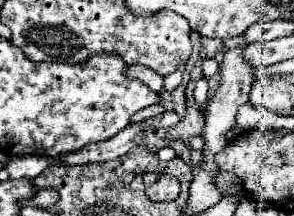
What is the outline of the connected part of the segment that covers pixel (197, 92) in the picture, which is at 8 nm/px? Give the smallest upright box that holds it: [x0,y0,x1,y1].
[194,77,208,107]

